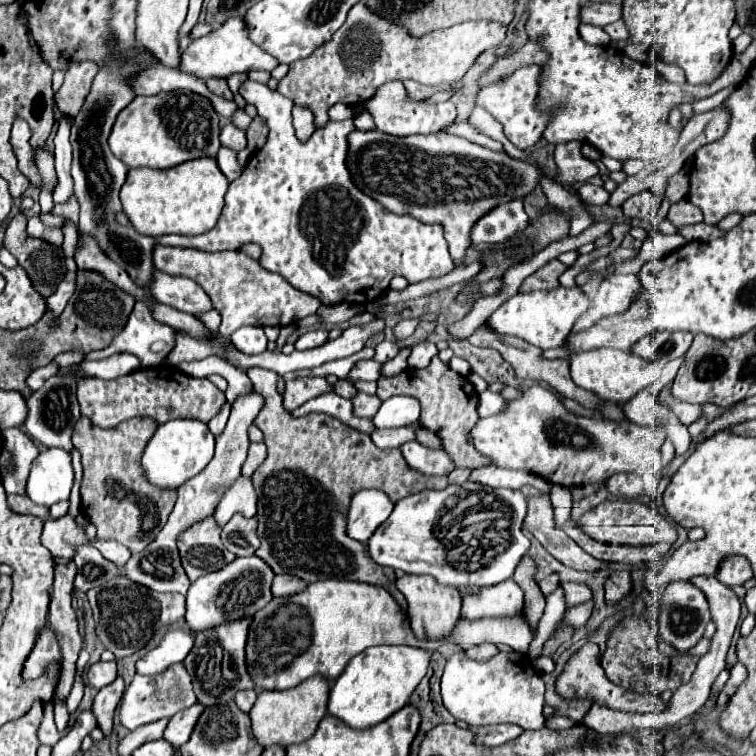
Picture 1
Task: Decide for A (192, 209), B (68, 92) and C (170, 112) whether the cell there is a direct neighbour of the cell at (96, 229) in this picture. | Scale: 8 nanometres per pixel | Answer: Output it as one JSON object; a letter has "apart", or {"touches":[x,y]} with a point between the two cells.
{"A":{"touches":[122,188]},"B":{"touches":[88,93]},"C":{"touches":[110,133]}}

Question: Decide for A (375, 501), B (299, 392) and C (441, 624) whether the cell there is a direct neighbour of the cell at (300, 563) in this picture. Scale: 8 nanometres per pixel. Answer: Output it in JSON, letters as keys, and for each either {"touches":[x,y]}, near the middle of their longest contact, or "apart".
{"A":{"touches":[349,508]},"B":{"touches":[283,404]},"C":{"touches":[400,592]}}

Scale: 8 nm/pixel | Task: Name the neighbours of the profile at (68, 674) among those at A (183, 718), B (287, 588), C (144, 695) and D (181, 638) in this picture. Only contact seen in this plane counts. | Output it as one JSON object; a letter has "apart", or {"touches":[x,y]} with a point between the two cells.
{"A":"apart","B":"apart","C":"apart","D":"apart"}

